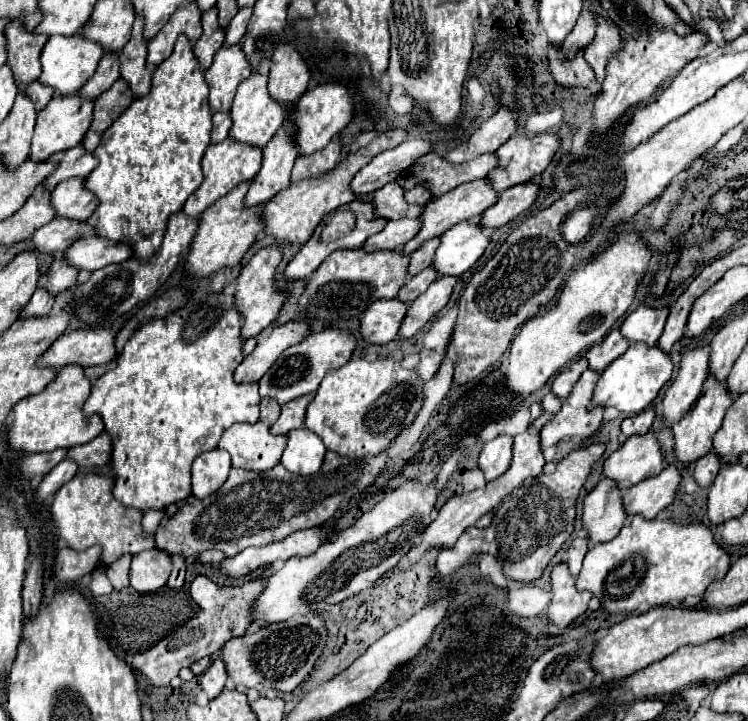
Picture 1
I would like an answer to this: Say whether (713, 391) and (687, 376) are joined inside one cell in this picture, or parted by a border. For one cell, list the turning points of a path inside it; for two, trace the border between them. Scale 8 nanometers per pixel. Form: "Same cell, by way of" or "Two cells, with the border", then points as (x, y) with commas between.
Two cells, with the border (672, 428), (688, 414), (688, 411), (692, 410), (692, 405), (700, 397), (704, 383), (709, 376)

